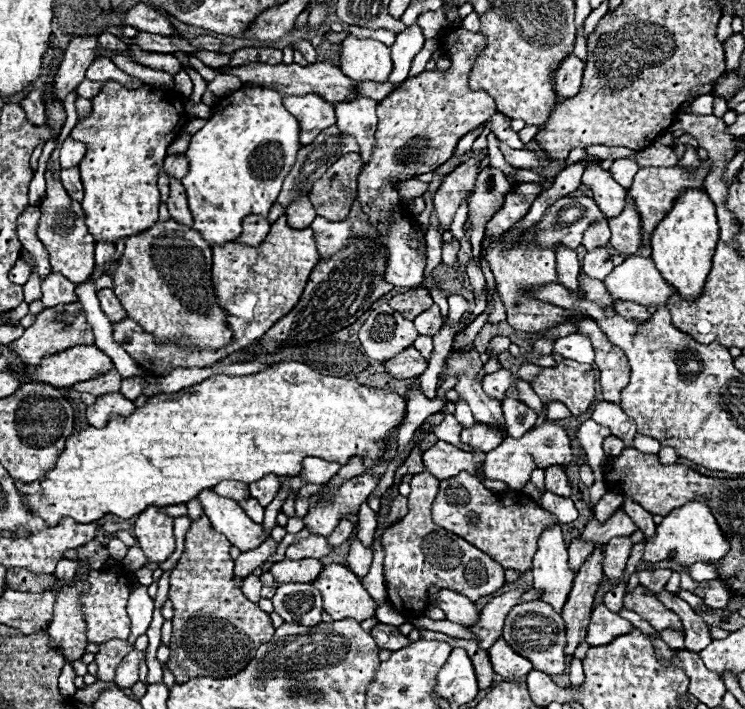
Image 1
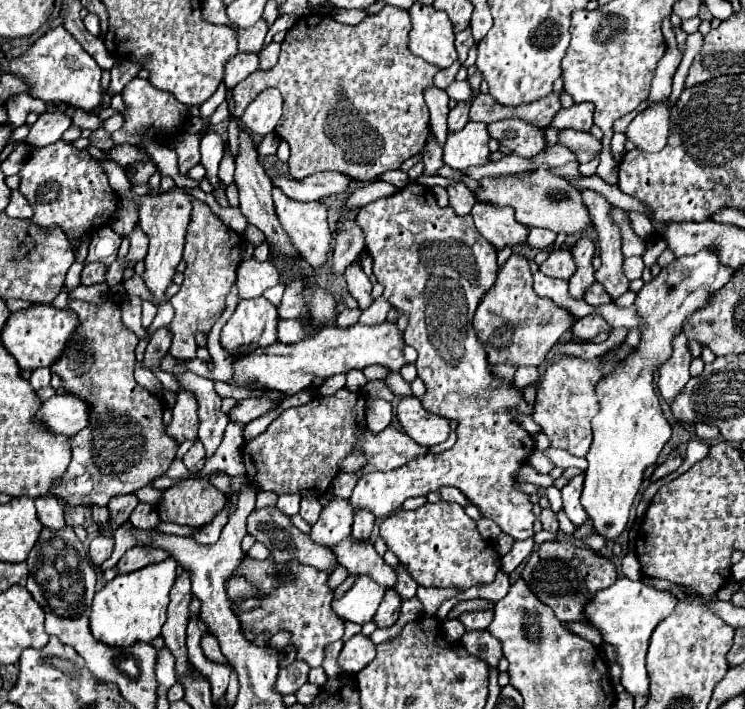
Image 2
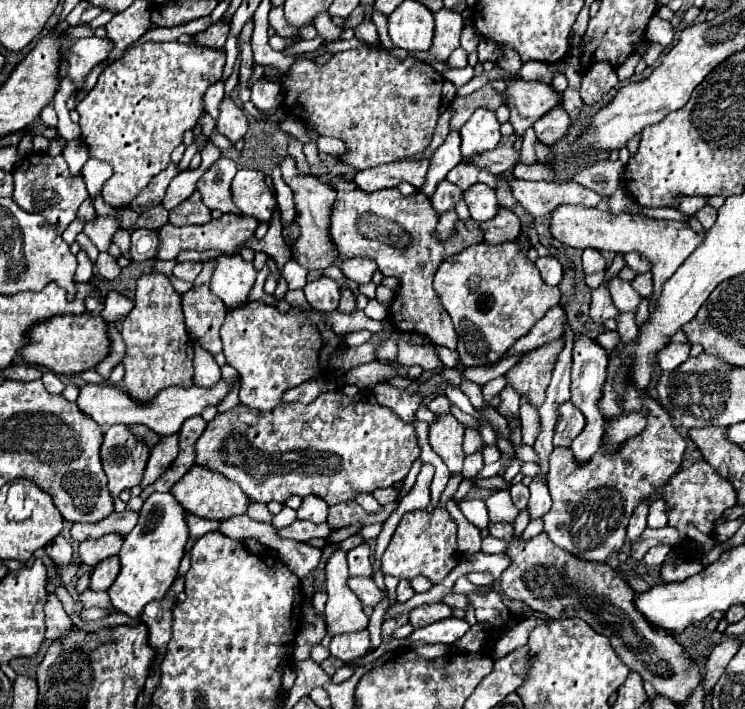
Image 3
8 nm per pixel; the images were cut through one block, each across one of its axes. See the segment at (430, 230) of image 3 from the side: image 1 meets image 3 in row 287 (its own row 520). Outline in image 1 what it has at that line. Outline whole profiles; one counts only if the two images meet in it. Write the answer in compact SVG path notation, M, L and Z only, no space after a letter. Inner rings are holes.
M430 472L414 474L412 492L408 494L408 514L384 530L384 584L388 588L388 602L406 620L420 618L426 614L430 600L428 588L448 588L468 596L476 602L482 596L496 592L504 584L504 568L498 566L488 554L470 546L464 538L458 538L432 522L430 508L438 494L438 478Z

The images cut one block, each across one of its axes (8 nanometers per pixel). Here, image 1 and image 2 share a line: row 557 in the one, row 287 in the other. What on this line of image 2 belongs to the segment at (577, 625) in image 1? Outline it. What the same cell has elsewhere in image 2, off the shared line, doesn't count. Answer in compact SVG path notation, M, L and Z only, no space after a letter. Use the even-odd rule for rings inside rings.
M594 282L594 286L590 286L590 292L584 294L584 300L590 306L600 306L600 304L610 304L612 302L610 294L602 286L598 286L598 282Z

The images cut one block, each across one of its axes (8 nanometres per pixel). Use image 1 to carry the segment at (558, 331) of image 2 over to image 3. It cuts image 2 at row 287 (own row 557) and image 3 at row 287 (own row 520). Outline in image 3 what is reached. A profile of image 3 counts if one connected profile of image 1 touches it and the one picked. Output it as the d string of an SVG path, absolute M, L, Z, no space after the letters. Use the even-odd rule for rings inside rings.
M518 240L478 244L462 250L438 268L434 290L454 322L458 356L464 366L498 362L518 338L526 336L532 326L560 302L560 290L542 282L536 264L528 260L526 254L528 248L518 244Z

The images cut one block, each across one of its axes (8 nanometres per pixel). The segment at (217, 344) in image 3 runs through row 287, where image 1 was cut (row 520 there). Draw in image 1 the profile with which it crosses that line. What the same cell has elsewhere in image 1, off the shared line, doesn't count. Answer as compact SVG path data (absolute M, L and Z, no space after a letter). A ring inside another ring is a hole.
M202 516L200 520L194 520L184 544L184 554L178 560L176 568L170 576L170 592L168 600L174 604L174 618L172 618L172 642L170 642L170 660L166 662L166 668L174 674L176 682L188 682L190 678L228 678L238 674L246 668L246 664L254 658L258 646L262 642L270 642L274 636L274 626L270 620L270 614L260 610L256 604L252 604L242 590L234 584L234 560L230 558L230 542L224 534L218 534L210 520Z

